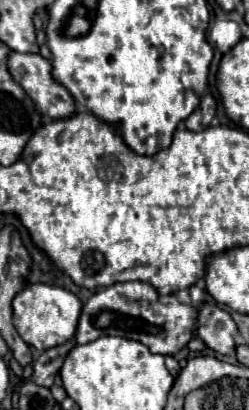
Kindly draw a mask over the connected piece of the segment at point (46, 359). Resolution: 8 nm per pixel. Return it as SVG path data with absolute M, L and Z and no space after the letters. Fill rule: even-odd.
M72 341L64 343L64 345L56 345L52 349L46 349L36 361L34 361L34 373L30 377L32 383L42 385L42 387L52 387L56 373L62 367L64 357L68 355L68 351L74 347Z

